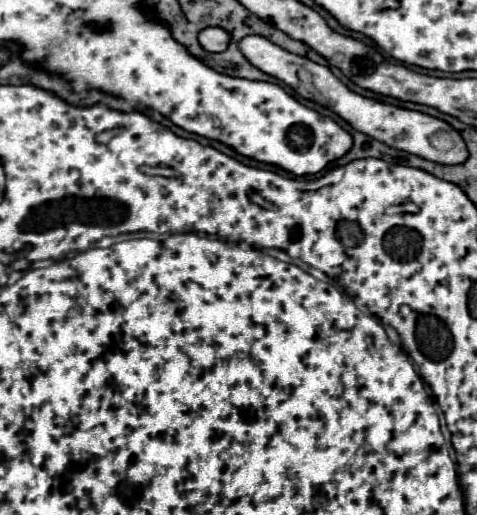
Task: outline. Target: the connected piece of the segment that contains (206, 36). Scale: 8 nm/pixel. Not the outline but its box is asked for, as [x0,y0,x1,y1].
[198,28,230,52]

